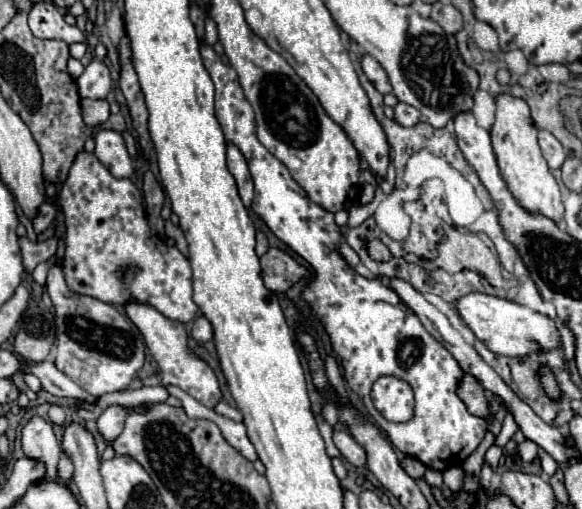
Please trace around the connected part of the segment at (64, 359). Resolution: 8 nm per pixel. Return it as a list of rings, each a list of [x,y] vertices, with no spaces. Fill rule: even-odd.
[[[60,266],[50,268],[46,286],[56,310],[58,370],[70,376],[78,386],[82,386],[86,392],[94,396],[126,390],[144,366],[146,346],[140,330],[112,304],[72,292],[64,282]]]

